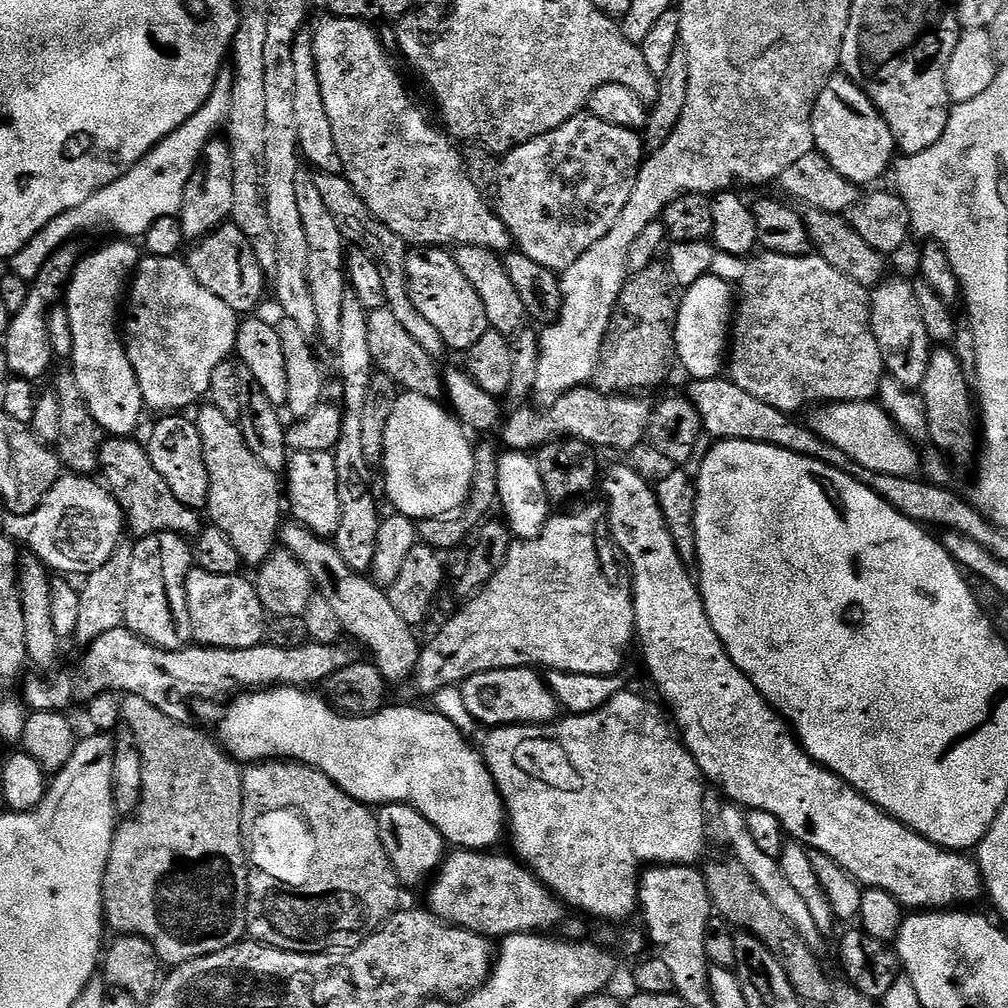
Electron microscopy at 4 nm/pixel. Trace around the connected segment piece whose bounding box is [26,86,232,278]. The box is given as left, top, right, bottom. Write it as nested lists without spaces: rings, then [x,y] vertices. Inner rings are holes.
[[[217,86],[208,103],[192,115],[188,121],[156,147],[148,151],[143,160],[137,162],[122,178],[118,178],[110,186],[95,192],[86,198],[82,211],[64,212],[54,218],[29,242],[26,249],[28,256],[29,277],[36,277],[46,266],[46,262],[58,249],[69,243],[71,236],[76,236],[80,228],[96,228],[99,224],[117,224],[119,235],[124,238],[140,238],[158,218],[174,216],[184,205],[184,191],[204,155],[204,147],[217,135],[220,127],[229,123],[232,113],[232,93],[227,87]]]

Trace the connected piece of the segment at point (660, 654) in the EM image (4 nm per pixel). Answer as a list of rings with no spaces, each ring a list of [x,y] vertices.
[[[627,463],[620,464],[617,468],[612,468],[608,472],[608,477],[603,477],[602,488],[604,484],[604,492],[608,495],[608,504],[606,503],[606,520],[612,524],[612,536],[616,539],[615,547],[621,548],[624,551],[626,559],[632,563],[632,584],[630,583],[630,591],[632,600],[636,606],[636,635],[638,644],[644,647],[644,660],[648,663],[648,672],[652,675],[654,683],[660,687],[660,692],[664,695],[663,703],[670,709],[671,715],[674,717],[675,727],[678,729],[679,735],[684,741],[684,745],[690,749],[692,756],[698,762],[700,771],[704,774],[705,781],[717,784],[726,795],[729,796],[731,803],[736,806],[743,806],[745,809],[751,810],[766,810],[770,814],[774,814],[780,819],[780,825],[785,830],[785,833],[793,841],[799,842],[809,849],[826,854],[830,858],[834,858],[834,862],[838,862],[846,869],[853,878],[859,882],[864,888],[881,888],[892,895],[895,900],[908,910],[932,910],[937,906],[956,906],[959,900],[976,900],[980,894],[985,891],[982,873],[979,863],[975,859],[972,860],[971,855],[965,854],[960,850],[949,850],[940,848],[934,842],[930,842],[925,836],[920,836],[912,828],[908,828],[903,822],[897,820],[895,816],[889,816],[887,812],[876,807],[871,800],[866,796],[860,795],[851,784],[848,784],[842,777],[824,767],[823,764],[816,763],[807,752],[804,751],[799,739],[794,735],[793,729],[789,727],[783,716],[776,711],[773,705],[769,704],[764,699],[764,695],[756,689],[754,682],[749,676],[744,674],[744,671],[732,659],[727,650],[724,649],[724,644],[718,638],[718,634],[714,630],[714,626],[710,626],[710,618],[704,609],[704,600],[700,597],[700,589],[697,581],[690,573],[689,565],[684,563],[682,557],[678,554],[678,550],[674,546],[674,538],[670,538],[670,530],[666,526],[666,522],[662,518],[662,510],[658,506],[658,498],[656,497],[656,489],[647,479],[644,479],[636,472],[636,469],[629,466]]]

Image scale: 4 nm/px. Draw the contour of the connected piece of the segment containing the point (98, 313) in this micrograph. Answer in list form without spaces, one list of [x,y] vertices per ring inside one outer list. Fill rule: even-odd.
[[[116,238],[113,244],[104,244],[97,252],[90,253],[85,260],[83,257],[77,263],[76,269],[72,271],[72,278],[68,281],[66,289],[68,325],[72,330],[70,375],[76,380],[80,397],[88,403],[90,414],[109,437],[131,437],[135,433],[132,431],[140,424],[140,415],[146,412],[144,395],[138,386],[138,378],[128,357],[125,337],[122,335],[122,301],[125,299],[126,289],[129,287],[136,267],[142,259],[141,249],[137,245],[136,249],[132,244],[135,243],[124,238]]]

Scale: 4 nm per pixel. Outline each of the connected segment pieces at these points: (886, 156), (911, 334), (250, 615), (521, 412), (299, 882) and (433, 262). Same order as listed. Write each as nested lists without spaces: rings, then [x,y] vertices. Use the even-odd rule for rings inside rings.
[[[847,74],[832,75],[812,107],[812,133],[816,139],[815,151],[826,156],[844,178],[865,186],[878,179],[887,168],[889,171],[898,149],[896,137],[892,135],[883,113],[868,97],[867,91],[859,86]]]
[[[891,276],[881,280],[870,292],[873,334],[877,338],[887,375],[905,388],[916,390],[926,378],[926,366],[932,357],[934,343],[927,336],[913,281]]]
[[[193,567],[186,578],[186,606],[190,610],[192,640],[211,648],[256,648],[266,640],[266,613],[256,593],[256,585],[244,574],[212,574],[210,570]]]
[[[595,386],[571,388],[555,397],[553,408],[541,416],[529,406],[520,406],[504,424],[504,440],[512,450],[536,450],[557,438],[586,440],[597,449],[625,448],[631,450],[645,443],[653,405],[639,400],[636,394],[613,394]]]
[[[256,762],[245,767],[242,775],[244,778],[242,830],[244,831],[244,846],[248,854],[249,867],[248,932],[253,941],[273,946],[348,946],[357,938],[377,931],[398,911],[401,907],[402,885],[382,846],[382,834],[378,830],[376,812],[369,805],[360,803],[350,794],[344,792],[324,771],[301,762]]]
[[[440,246],[413,247],[405,262],[405,274],[408,277],[408,293],[418,313],[442,334],[452,352],[467,353],[482,334],[490,331],[486,306],[482,304],[478,290],[468,281],[466,274],[462,274],[451,251]]]

